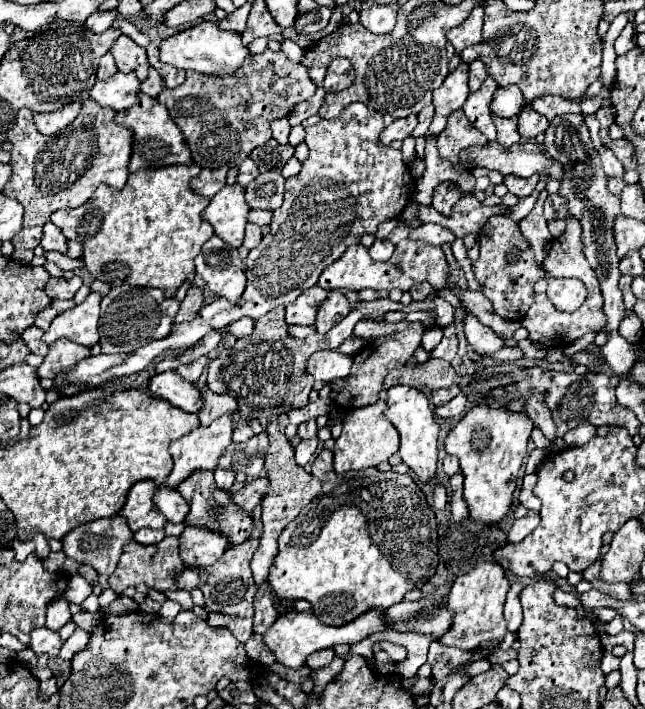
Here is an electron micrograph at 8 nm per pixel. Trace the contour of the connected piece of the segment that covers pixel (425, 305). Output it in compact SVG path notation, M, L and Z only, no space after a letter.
M373 300L373 302L361 302L357 304L345 322L339 322L329 336L307 336L305 340L293 338L289 334L289 324L285 322L285 308L273 308L263 318L255 320L255 330L251 336L243 336L235 342L231 350L223 350L215 356L213 362L209 362L207 368L207 388L215 394L231 394L237 400L237 412L243 420L253 418L265 418L275 420L279 414L303 408L309 404L309 392L313 388L313 376L307 374L307 360L311 354L315 354L321 348L337 348L341 346L353 332L355 324L359 320L379 320L386 311L435 311L432 300L412 301L408 305L391 300Z

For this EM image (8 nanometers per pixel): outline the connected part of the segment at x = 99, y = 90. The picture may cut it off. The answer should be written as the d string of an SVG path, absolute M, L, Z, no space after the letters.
M117 72L109 80L97 80L91 88L91 98L99 106L109 106L113 110L125 110L137 102L141 82L135 78L135 74L123 74Z

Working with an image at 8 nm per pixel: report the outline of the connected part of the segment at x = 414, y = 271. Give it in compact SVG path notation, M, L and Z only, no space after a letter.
M405 238L397 244L397 266L393 262L375 262L369 256L369 250L363 244L353 244L353 248L347 248L347 252L333 262L329 268L325 268L325 272L319 276L319 286L325 290L363 290L363 288L371 288L371 290L393 290L399 288L403 292L407 292L413 284L419 282L427 282L435 288L435 290L443 290L449 284L449 264L445 260L445 254L439 246L431 246L423 240L411 240Z

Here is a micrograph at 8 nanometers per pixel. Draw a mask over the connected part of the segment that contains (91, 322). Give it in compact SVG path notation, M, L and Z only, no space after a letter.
M91 292L81 304L77 304L71 310L65 310L57 318L53 318L51 326L43 334L43 340L47 344L51 344L57 338L67 336L67 338L75 340L77 344L83 344L89 348L95 346L99 342L97 324L99 324L101 298L103 296L99 292Z

